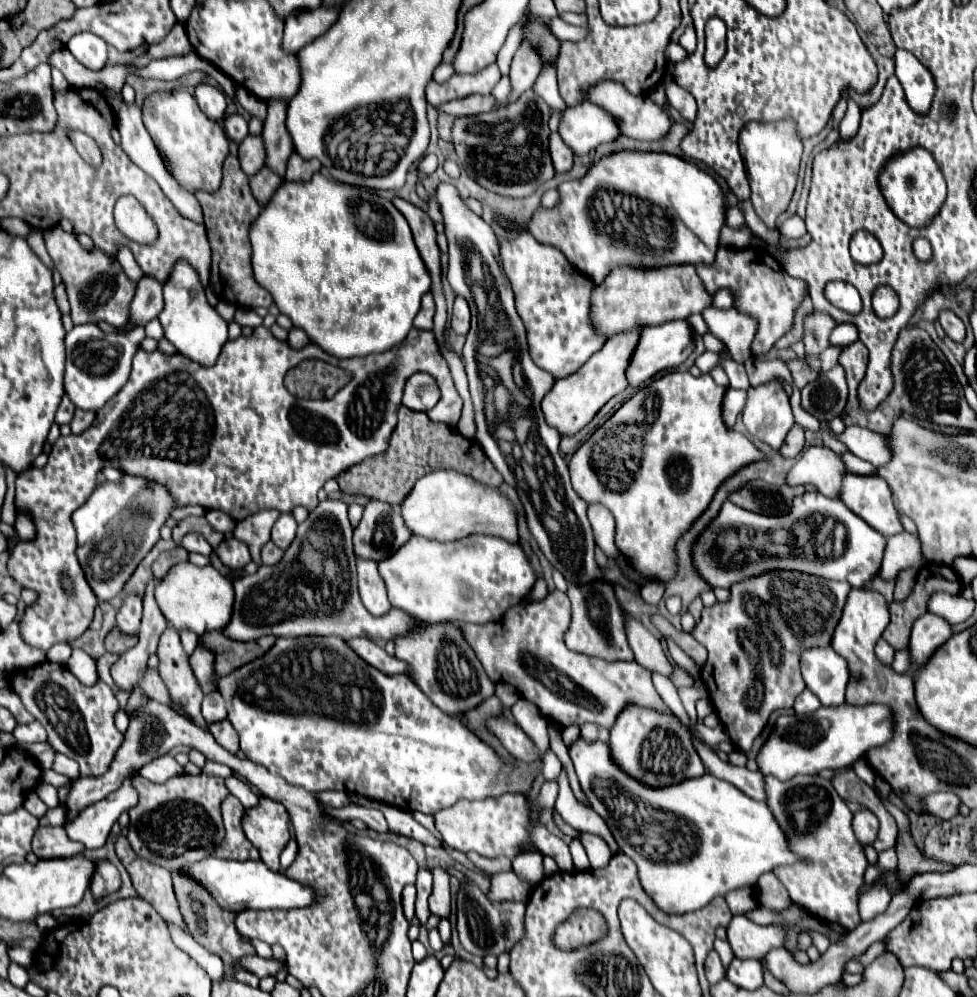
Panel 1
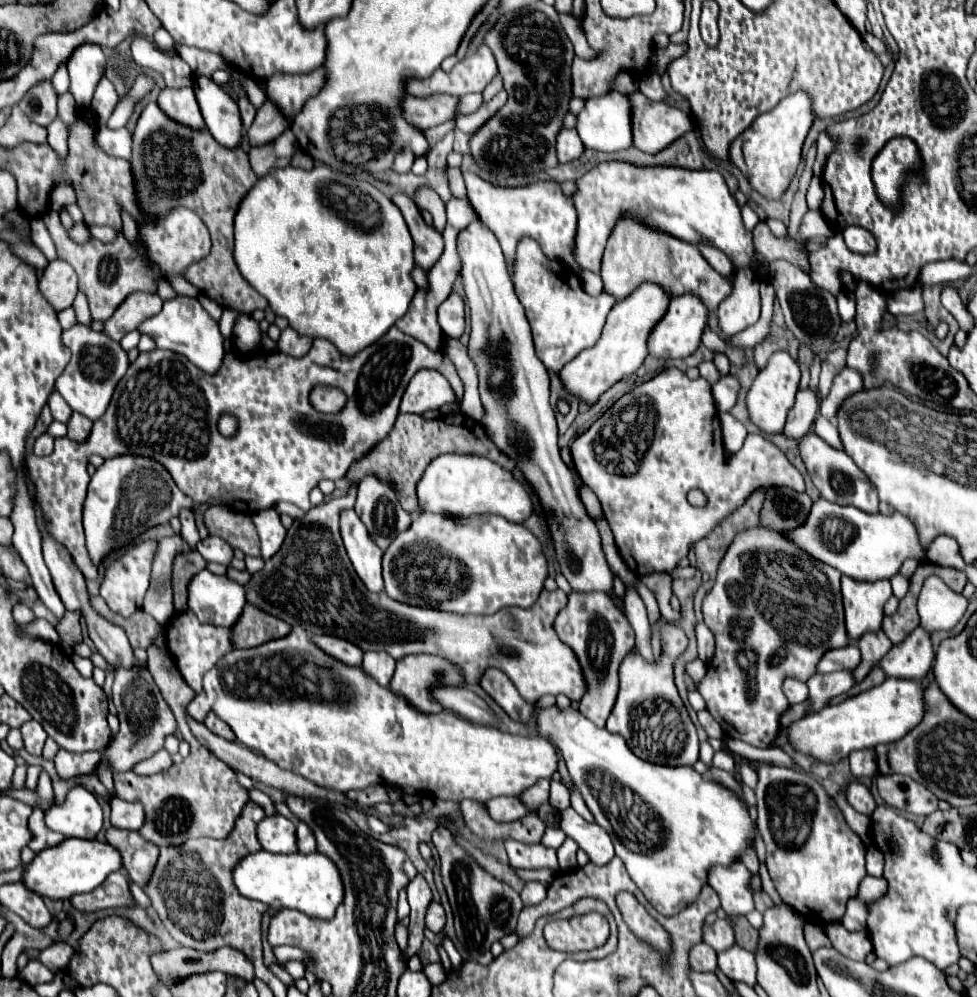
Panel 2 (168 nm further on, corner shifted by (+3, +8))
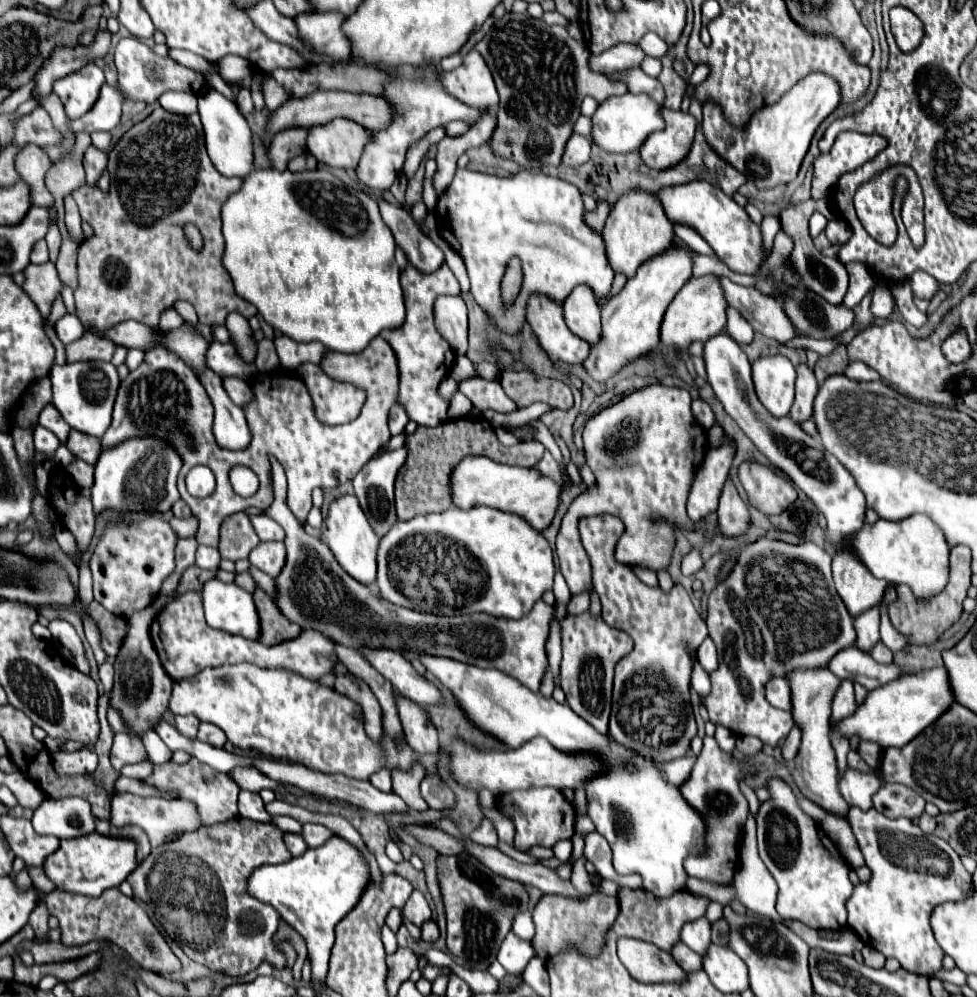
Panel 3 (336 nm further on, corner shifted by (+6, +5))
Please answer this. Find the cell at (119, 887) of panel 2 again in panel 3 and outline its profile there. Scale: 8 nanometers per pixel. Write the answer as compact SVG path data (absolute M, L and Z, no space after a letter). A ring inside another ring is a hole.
M56 889L44 897L44 903L60 921L60 933L62 943L66 947L80 947L90 941L112 941L118 947L126 949L128 955L142 965L142 969L166 975L180 969L180 963L176 955L172 953L170 945L162 935L154 935L154 929L158 929L142 905L138 905L134 899L122 895L118 889L108 889L102 893L102 897L86 897L86 895L74 895L66 893L62 889ZM164 957L172 957L164 961Z

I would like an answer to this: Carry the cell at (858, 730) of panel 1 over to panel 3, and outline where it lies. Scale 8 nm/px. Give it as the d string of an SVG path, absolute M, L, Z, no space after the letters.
M946 667L926 669L914 675L902 675L874 691L868 693L866 701L856 709L854 715L844 719L838 727L846 737L858 735L860 739L876 741L880 747L904 747L916 735L920 735L928 725L942 717L954 703L952 685Z

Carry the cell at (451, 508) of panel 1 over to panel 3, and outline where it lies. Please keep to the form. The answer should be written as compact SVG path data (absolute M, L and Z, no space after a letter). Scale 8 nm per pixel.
M466 457L452 473L452 499L460 509L470 509L478 505L494 507L500 511L518 513L524 517L536 531L546 529L560 503L560 487L554 479L540 475L536 469L510 467L494 463L486 457Z

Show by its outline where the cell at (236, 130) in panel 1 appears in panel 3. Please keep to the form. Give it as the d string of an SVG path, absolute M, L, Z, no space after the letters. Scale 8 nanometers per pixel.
M242 87L240 93L238 93L238 109L240 109L240 113L244 117L248 113L252 113L252 109L254 109L254 103L252 103L252 97L250 97L250 89L246 89L246 87Z

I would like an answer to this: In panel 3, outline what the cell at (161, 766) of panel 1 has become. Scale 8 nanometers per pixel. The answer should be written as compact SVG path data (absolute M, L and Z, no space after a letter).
M144 761L144 763L136 763L136 765L126 765L126 767L120 769L120 773L126 775L126 777L134 777L134 779L142 779L144 781L152 773L152 763Z

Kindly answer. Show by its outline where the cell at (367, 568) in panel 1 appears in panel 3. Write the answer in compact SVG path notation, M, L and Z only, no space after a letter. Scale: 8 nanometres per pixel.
M354 495L338 497L330 503L328 517L322 523L322 539L342 565L342 569L352 575L356 581L364 585L372 585L376 581L376 549L378 549L378 535L372 531L358 499Z

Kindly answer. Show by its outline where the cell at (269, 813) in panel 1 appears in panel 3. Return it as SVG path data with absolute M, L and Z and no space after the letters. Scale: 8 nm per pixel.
M286 833L286 847L290 849L290 853L296 857L296 855L302 855L306 849L308 849L308 845L306 845L306 841L300 837L300 835L292 835L292 833Z

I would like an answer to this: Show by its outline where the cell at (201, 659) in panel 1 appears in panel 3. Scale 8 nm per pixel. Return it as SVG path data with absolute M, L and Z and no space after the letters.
M186 591L178 595L172 603L164 605L150 625L150 637L160 655L162 667L172 679L188 679L206 667L236 665L236 663L252 663L262 669L288 669L306 679L318 679L326 673L332 673L332 667L336 663L332 641L312 629L302 631L296 639L266 647L256 641L244 639L240 635L208 627L202 613L200 591Z

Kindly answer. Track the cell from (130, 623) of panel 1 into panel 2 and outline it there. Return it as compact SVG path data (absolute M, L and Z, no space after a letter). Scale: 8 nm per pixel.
M135 540L129 548L125 548L125 554L107 568L105 580L101 584L101 596L113 612L127 618L141 608L143 596L149 586L149 574L151 574L151 562L153 562L155 548L157 548L155 540Z

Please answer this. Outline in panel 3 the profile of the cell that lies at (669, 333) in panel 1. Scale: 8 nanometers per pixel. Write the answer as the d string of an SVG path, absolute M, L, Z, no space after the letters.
M718 275L690 277L688 283L678 291L678 295L674 297L674 301L670 303L670 307L664 315L660 339L668 347L686 351L694 339L706 341L706 339L714 337L714 333L720 333L726 327L726 309L728 309L728 301L724 297Z

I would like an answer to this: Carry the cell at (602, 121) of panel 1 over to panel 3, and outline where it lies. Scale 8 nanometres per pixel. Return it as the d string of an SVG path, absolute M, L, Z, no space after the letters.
M626 93L626 95L620 95L620 97L610 97L604 103L600 103L598 111L592 115L592 123L594 123L592 139L602 149L606 149L610 153L636 151L636 149L642 147L642 143L646 141L646 137L650 133L664 129L662 105L656 103L652 97L648 97L644 93L642 95Z

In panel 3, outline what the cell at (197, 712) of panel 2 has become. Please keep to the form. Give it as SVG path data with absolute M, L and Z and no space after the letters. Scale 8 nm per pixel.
M186 715L186 717L176 717L176 729L182 733L182 735L186 735L186 737L196 737L196 733L198 733L198 725L200 725L200 721L194 717L194 715Z

